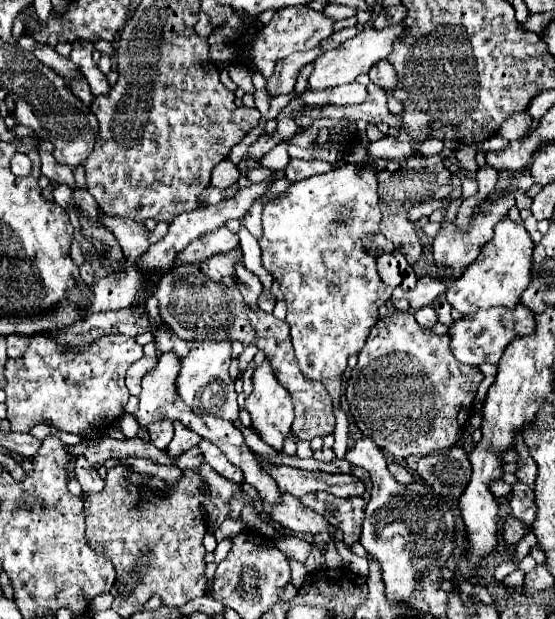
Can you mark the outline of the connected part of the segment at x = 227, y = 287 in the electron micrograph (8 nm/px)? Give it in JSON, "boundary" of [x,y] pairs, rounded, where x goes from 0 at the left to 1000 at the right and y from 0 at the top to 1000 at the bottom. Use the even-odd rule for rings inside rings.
{"boundary":[[[420,401],[405,410],[387,410],[362,426],[326,426],[315,430],[305,443],[297,443],[276,478],[286,488],[286,507],[294,520],[312,533],[323,546],[337,553],[359,549],[431,549],[434,556],[459,556],[477,569],[499,614],[521,630],[532,653],[532,682],[528,704],[539,711],[564,711],[568,704],[589,704],[604,695],[604,672],[593,633],[578,617],[564,617],[550,611],[535,591],[521,527],[514,517],[499,517],[492,507],[477,507],[470,501],[456,501],[441,494],[441,485],[420,452],[423,426],[438,423],[434,401]]]}

